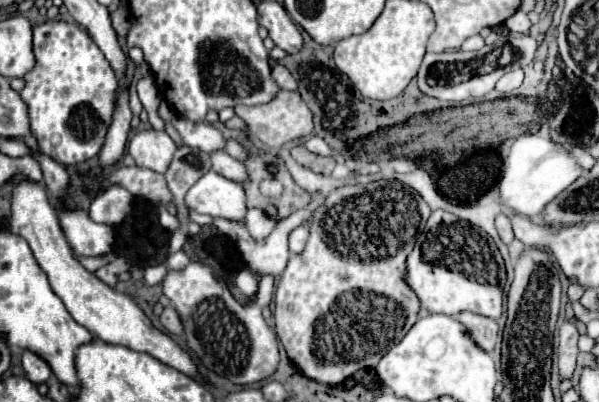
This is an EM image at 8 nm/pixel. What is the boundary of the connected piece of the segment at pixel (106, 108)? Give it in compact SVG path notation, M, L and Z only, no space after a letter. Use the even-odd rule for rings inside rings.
M46 21L34 27L34 55L36 65L24 75L26 87L20 97L28 105L30 127L40 149L66 167L92 159L100 151L112 121L112 109L116 103L116 75L108 69L108 61L104 61L104 55L88 37L86 29L74 21Z

